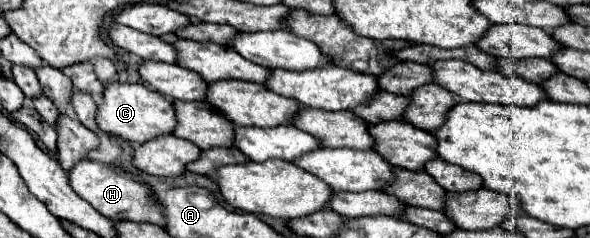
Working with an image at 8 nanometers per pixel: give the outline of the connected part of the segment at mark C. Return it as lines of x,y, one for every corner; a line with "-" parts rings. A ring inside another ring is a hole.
110,82
104,84
104,98
96,110
96,124
108,136
118,136
132,144
142,144
146,138
154,138
158,134
170,134
174,130
174,110
168,98
162,94
154,94
154,90
142,84
120,84

